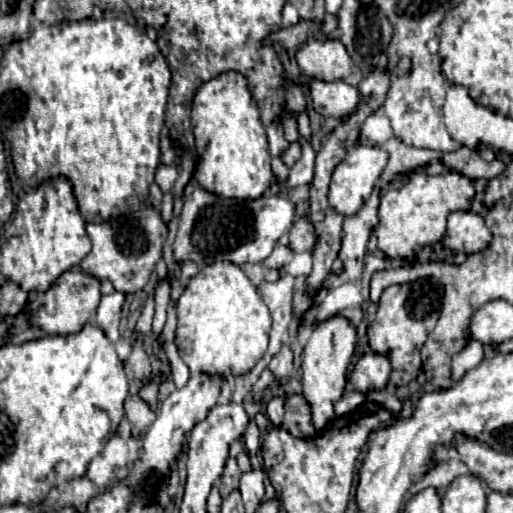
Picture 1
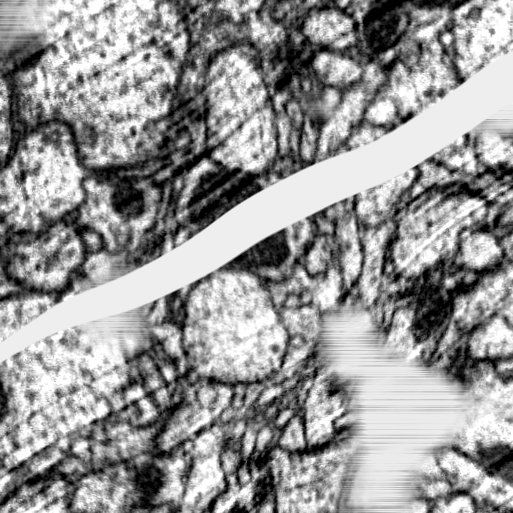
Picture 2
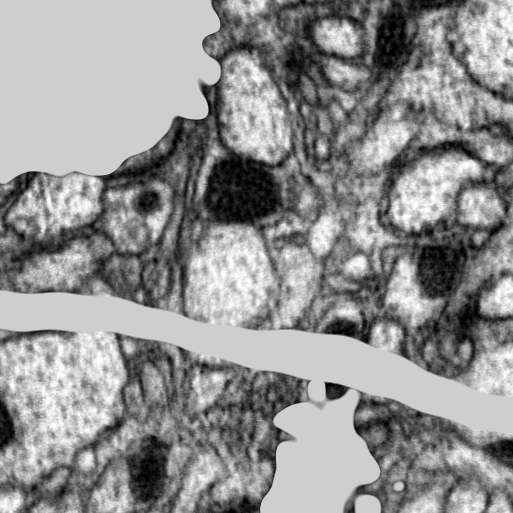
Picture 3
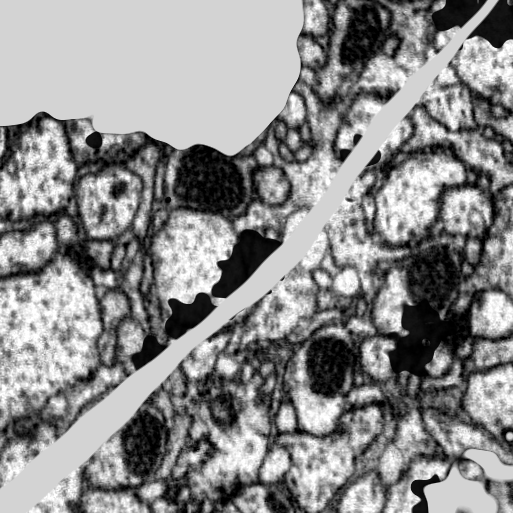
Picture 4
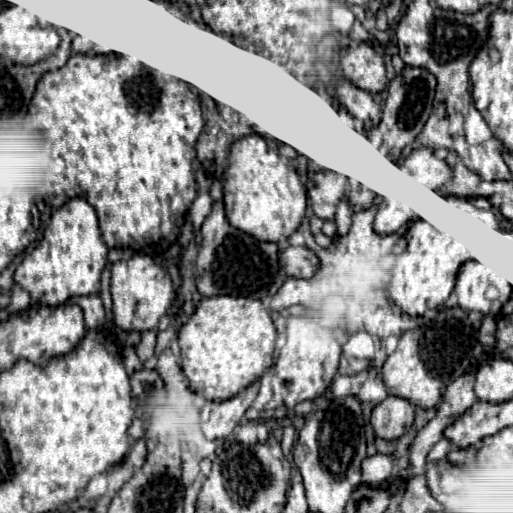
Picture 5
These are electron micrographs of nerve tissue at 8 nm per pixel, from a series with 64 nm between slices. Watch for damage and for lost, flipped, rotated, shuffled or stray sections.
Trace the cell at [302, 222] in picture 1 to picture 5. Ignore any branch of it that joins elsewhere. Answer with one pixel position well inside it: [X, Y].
[301, 262]

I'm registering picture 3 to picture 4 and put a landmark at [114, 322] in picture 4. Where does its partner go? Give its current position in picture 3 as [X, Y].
[138, 368]

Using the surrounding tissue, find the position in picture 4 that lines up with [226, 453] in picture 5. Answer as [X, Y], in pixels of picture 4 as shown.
[209, 389]

